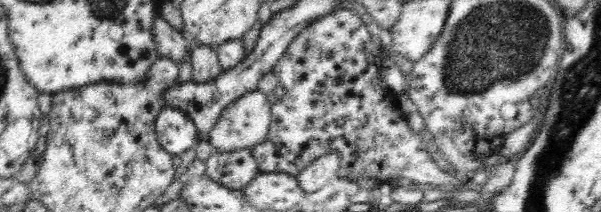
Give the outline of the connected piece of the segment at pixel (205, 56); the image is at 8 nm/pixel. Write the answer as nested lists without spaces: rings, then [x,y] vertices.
[[[192,45],[189,53],[189,63],[185,70],[185,77],[193,82],[208,82],[217,77],[223,68],[219,64],[217,52],[211,46]]]

